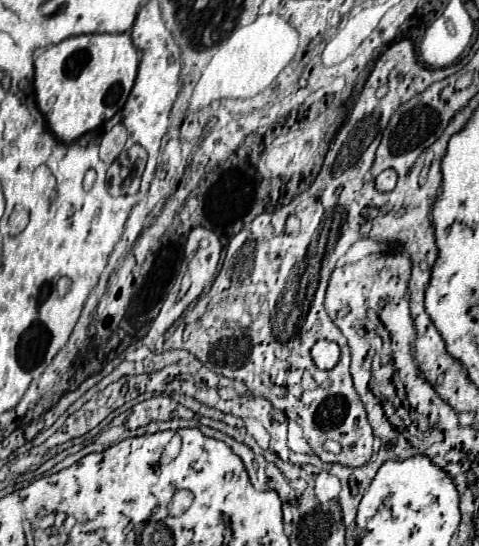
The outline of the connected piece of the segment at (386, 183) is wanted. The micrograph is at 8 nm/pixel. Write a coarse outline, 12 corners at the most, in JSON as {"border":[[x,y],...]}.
{"border":[[391,168],[375,178],[379,192],[391,192],[397,184],[397,174]]}

